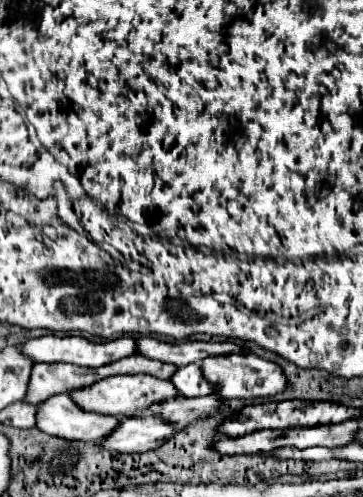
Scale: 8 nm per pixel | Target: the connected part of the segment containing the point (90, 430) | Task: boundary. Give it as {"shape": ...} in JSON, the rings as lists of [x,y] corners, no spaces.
{"shape":[[[56,394],[38,404],[36,426],[52,436],[98,444],[114,432],[120,418],[82,410],[68,394]]]}

